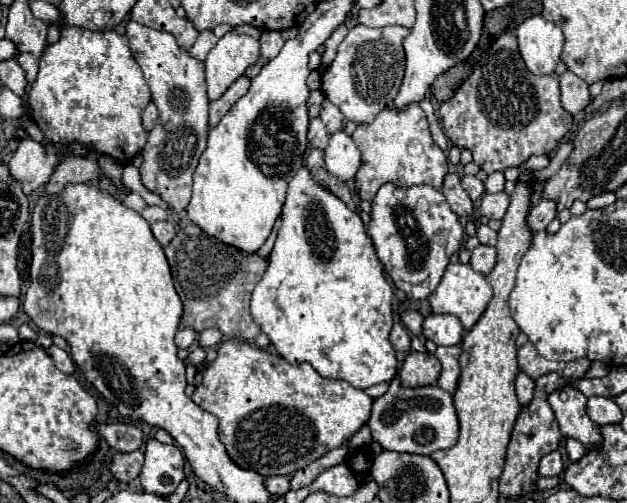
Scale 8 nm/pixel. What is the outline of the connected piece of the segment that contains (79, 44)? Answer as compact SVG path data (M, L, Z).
M62 26L60 32L62 32L60 40L56 44L46 46L44 56L40 58L38 78L28 94L34 124L42 130L44 138L56 146L80 144L96 150L102 156L114 158L120 166L130 164L134 156L140 154L148 138L148 132L144 130L140 116L150 102L150 90L138 62L130 52L128 38L114 30L90 32L76 26L70 28Z

